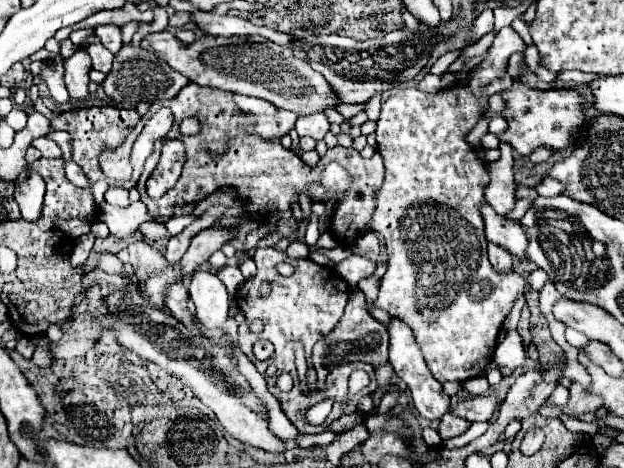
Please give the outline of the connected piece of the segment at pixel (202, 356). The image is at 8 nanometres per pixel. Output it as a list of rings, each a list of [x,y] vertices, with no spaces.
[[[163,272],[163,276],[151,276],[151,280],[145,282],[143,290],[139,286],[127,284],[125,294],[109,296],[109,314],[97,316],[97,322],[103,328],[111,328],[121,346],[159,364],[181,384],[189,386],[195,392],[195,396],[201,398],[201,402],[205,402],[205,406],[209,406],[217,414],[219,422],[233,438],[237,438],[243,444],[263,448],[267,452],[285,452],[285,442],[269,430],[265,402],[253,394],[247,378],[231,364],[227,354],[207,338],[193,336],[179,320],[167,316],[161,310],[161,306],[165,304],[163,294],[171,280],[175,280],[175,274]]]

